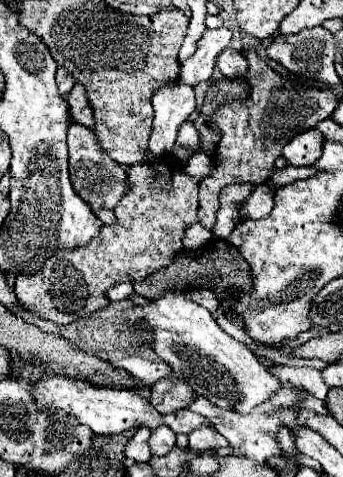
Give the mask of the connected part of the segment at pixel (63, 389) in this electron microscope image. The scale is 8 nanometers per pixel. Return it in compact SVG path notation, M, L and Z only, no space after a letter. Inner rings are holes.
M60 376L38 382L32 388L32 394L36 396L38 408L60 408L60 410L76 416L82 424L90 426L96 434L122 434L126 430L140 428L140 426L156 430L162 424L170 426L176 434L190 434L198 426L204 426L204 424L212 426L208 422L208 418L202 418L200 414L194 414L186 408L170 412L170 414L158 414L158 410L154 410L154 406L136 392L122 390L122 388L96 388L88 382L60 378Z

